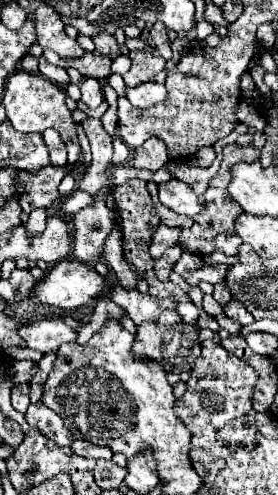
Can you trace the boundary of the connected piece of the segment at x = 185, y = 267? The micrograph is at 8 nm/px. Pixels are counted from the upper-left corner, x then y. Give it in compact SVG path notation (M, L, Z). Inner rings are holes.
M182 251L180 259L174 263L174 271L176 273L184 273L184 271L194 271L194 269L200 269L204 263L202 263L202 257L194 255L194 253L188 253L188 251Z

